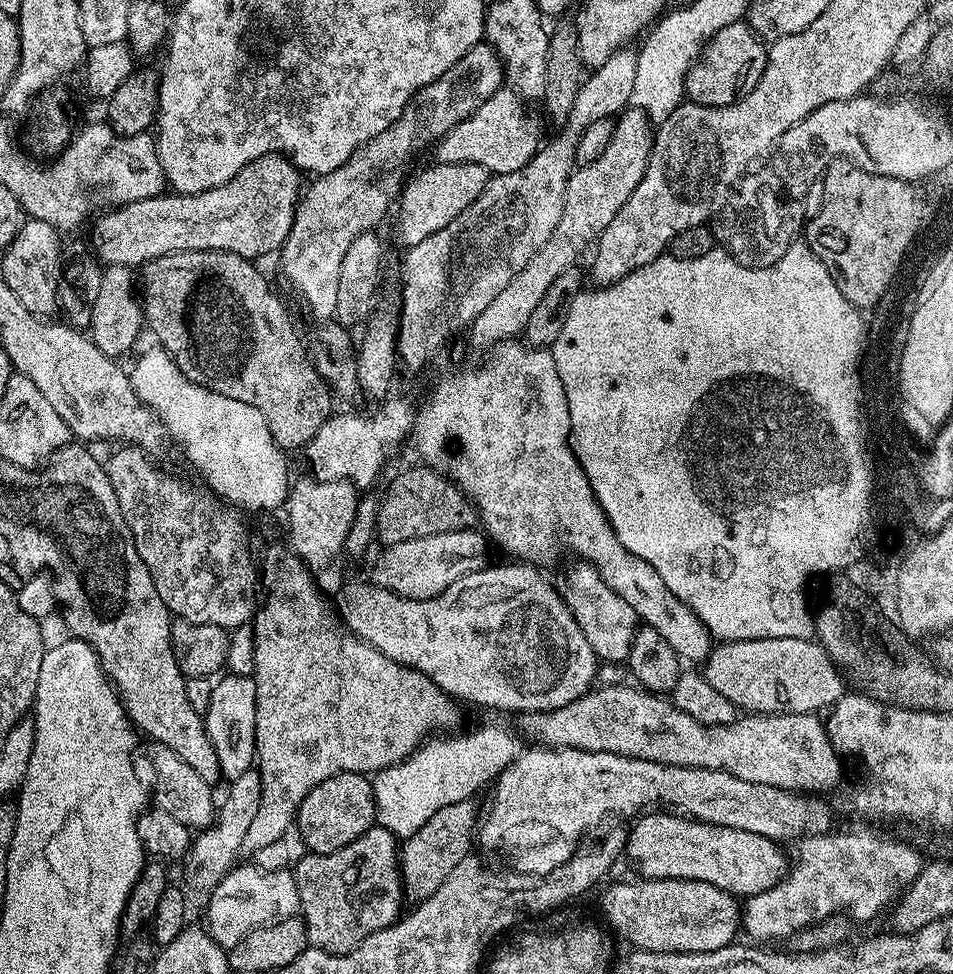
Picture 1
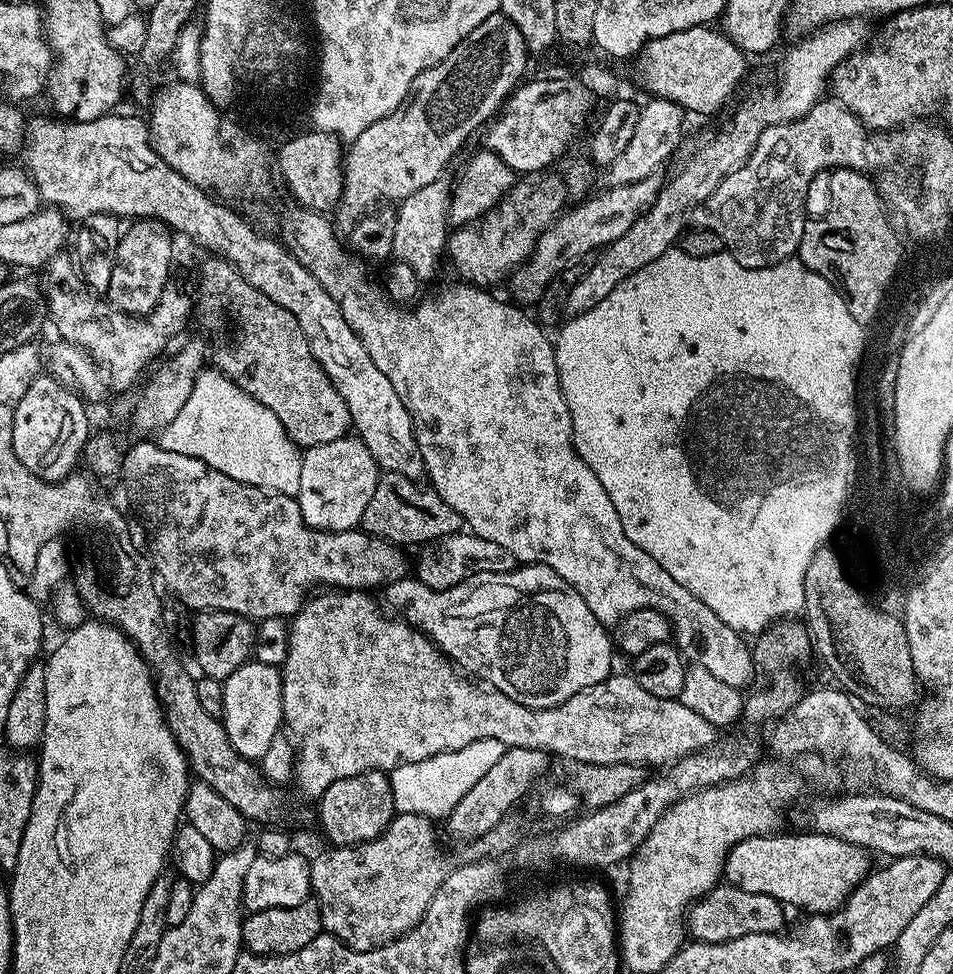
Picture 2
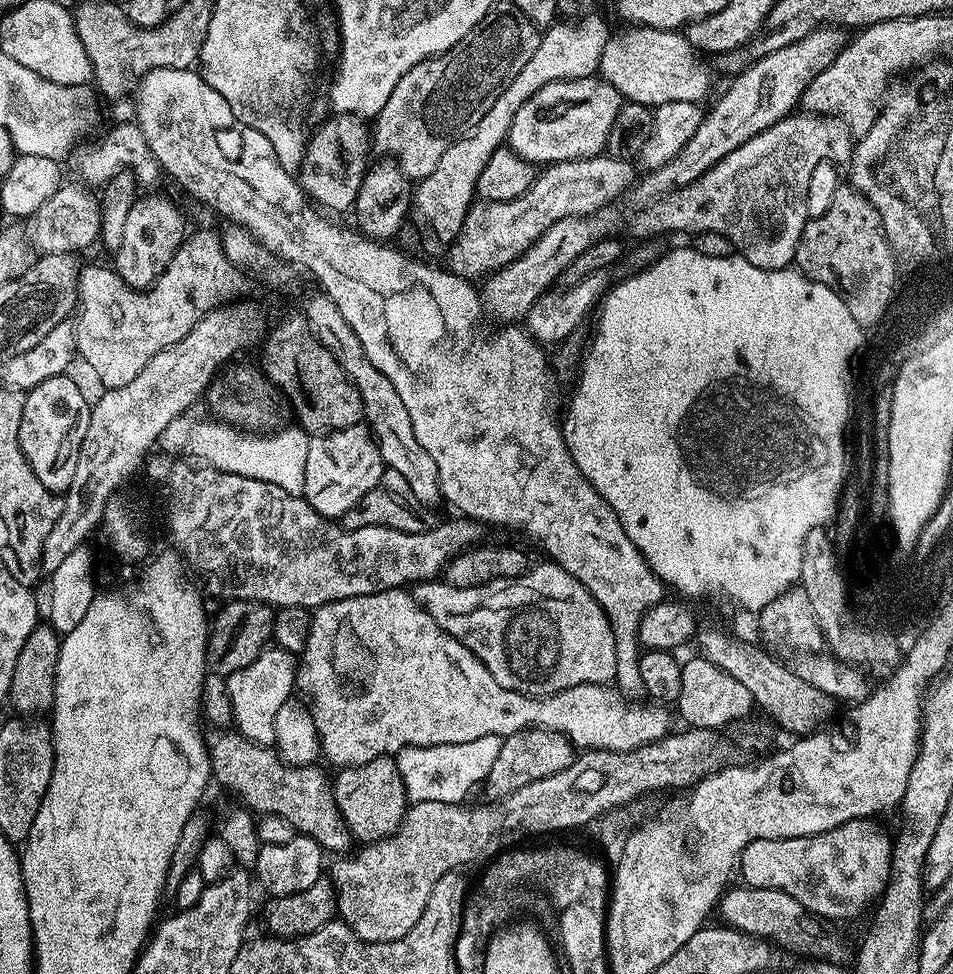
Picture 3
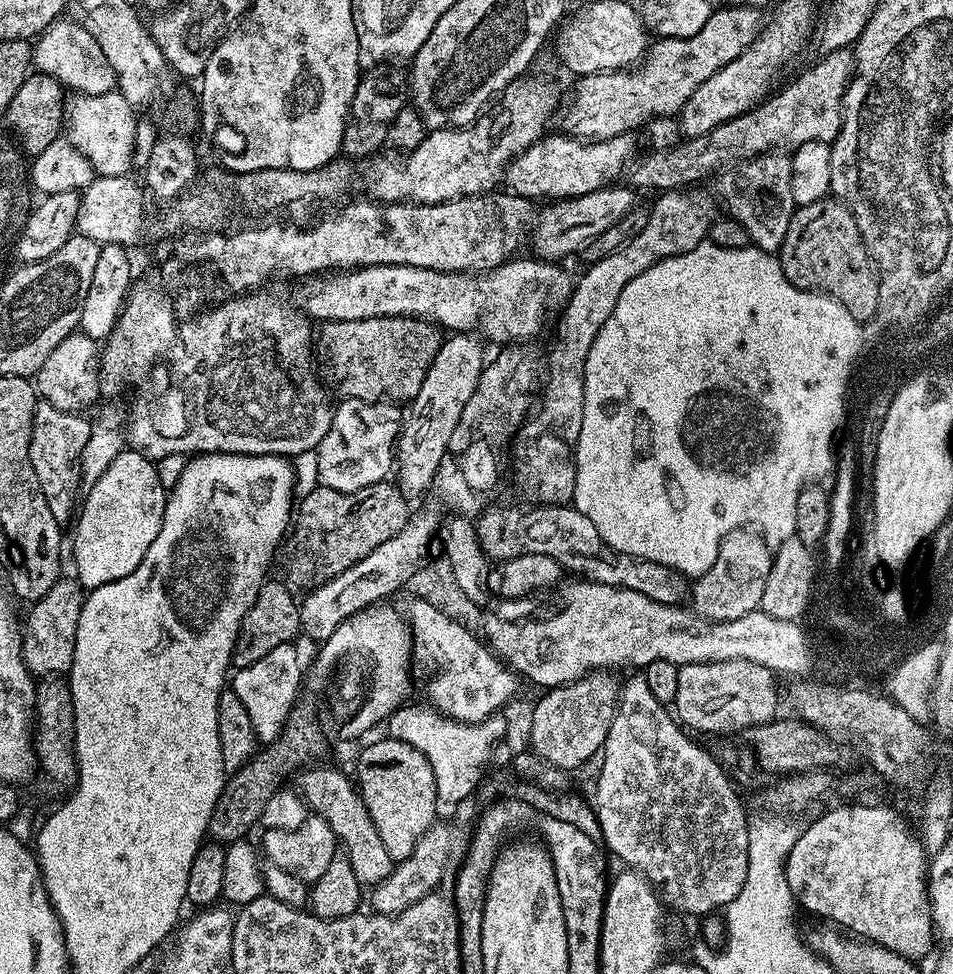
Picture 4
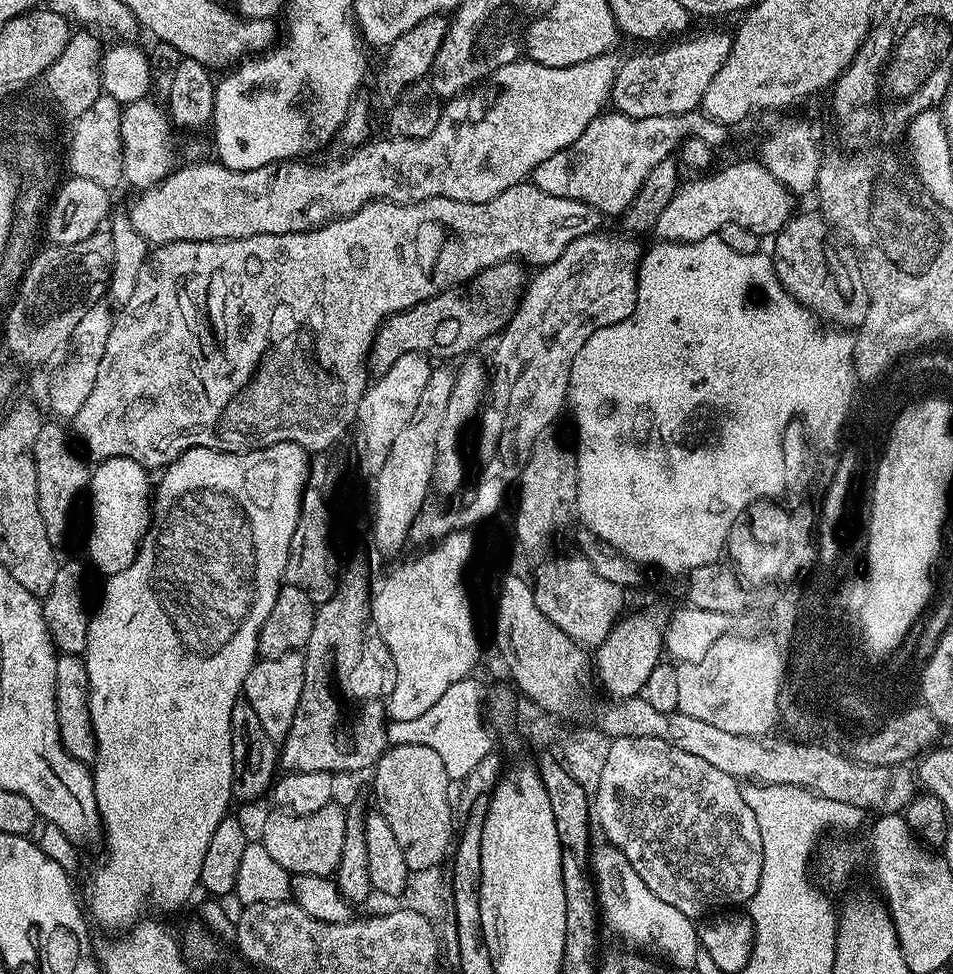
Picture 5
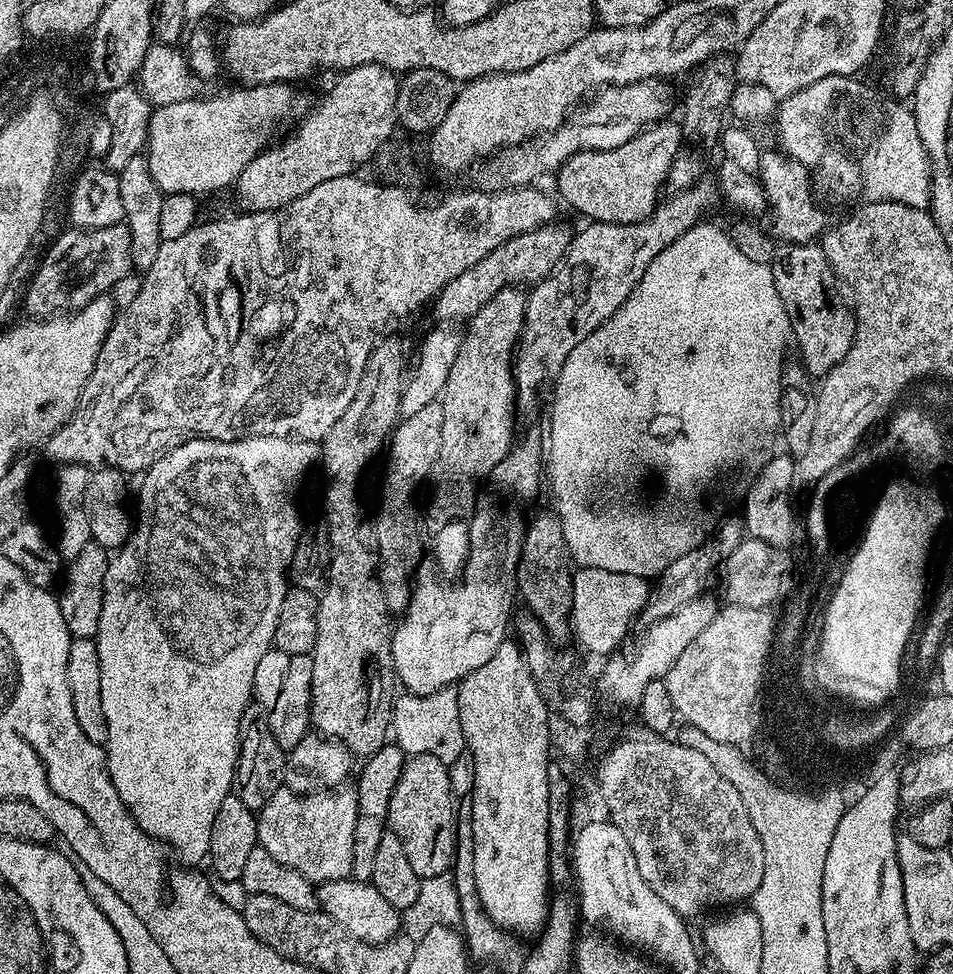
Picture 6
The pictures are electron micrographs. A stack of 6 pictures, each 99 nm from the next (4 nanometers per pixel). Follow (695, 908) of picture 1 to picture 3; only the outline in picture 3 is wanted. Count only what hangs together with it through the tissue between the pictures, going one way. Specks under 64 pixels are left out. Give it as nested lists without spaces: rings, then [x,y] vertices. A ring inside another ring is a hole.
[[[733,887],[722,898],[722,909],[729,925],[752,938],[761,936],[773,940],[780,948],[812,958],[828,958],[840,950],[840,936],[819,917],[805,913],[800,903],[795,903],[790,894],[773,888]],[[733,891],[733,892],[732,892]],[[828,927],[828,929],[826,928]]]

